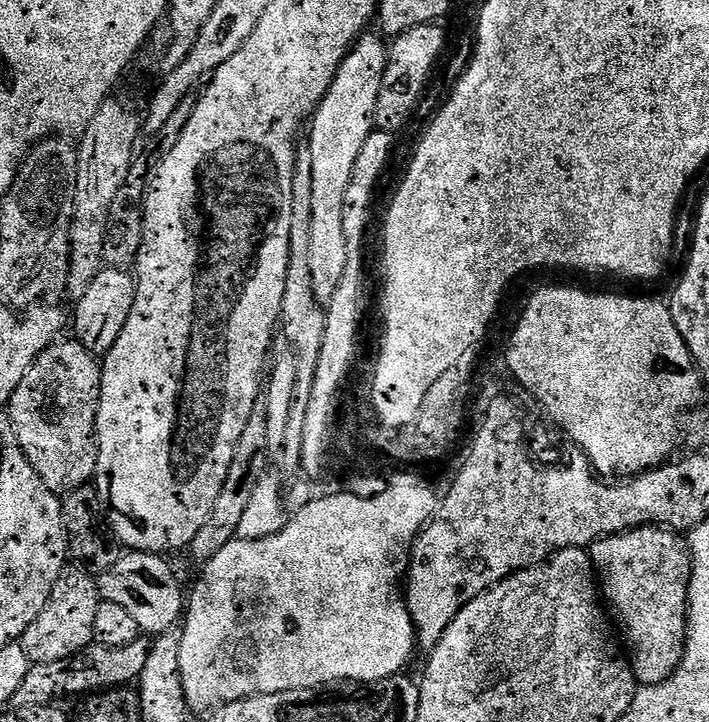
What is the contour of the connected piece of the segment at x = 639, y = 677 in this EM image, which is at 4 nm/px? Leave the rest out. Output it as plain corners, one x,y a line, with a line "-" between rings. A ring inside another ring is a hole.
641,526
593,540
590,555
603,603
614,617
637,685
660,684
669,680
684,658
688,639
688,583
692,577
692,553
688,551
687,539
679,531
663,526

